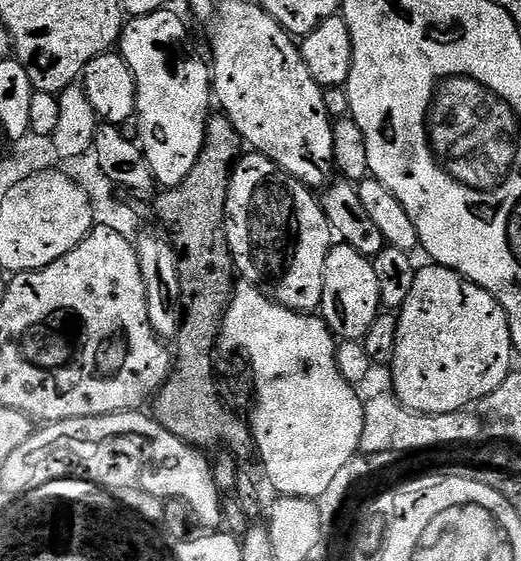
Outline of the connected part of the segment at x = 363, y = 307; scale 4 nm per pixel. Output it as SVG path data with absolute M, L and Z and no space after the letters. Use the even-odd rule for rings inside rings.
M338 242L329 248L327 265L323 269L323 285L320 318L325 320L338 340L364 340L367 329L371 329L375 317L382 310L379 277L375 277L371 259L349 247L346 242Z

